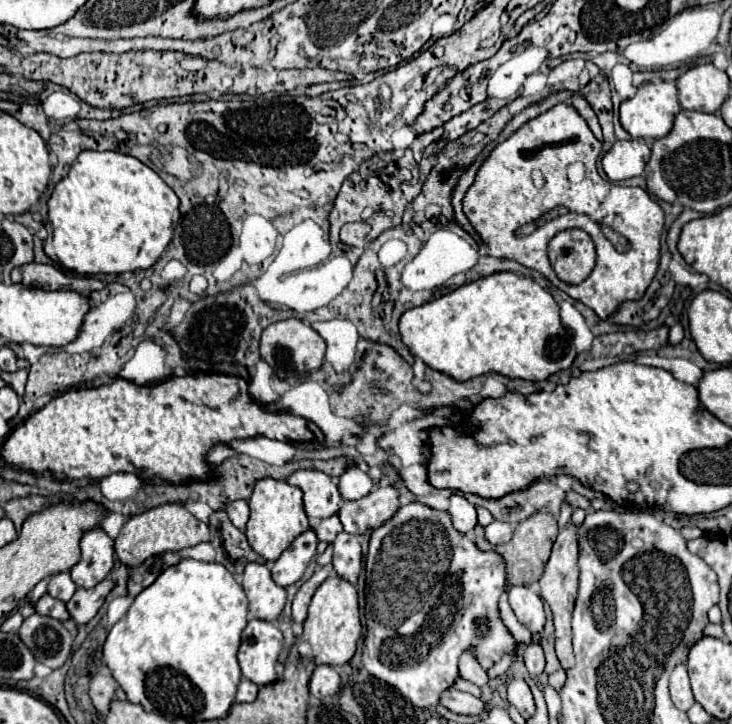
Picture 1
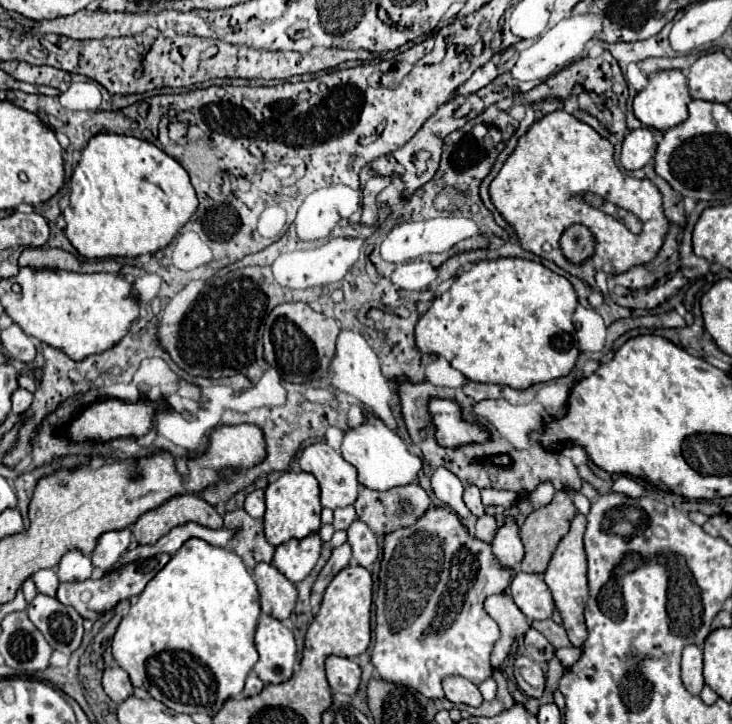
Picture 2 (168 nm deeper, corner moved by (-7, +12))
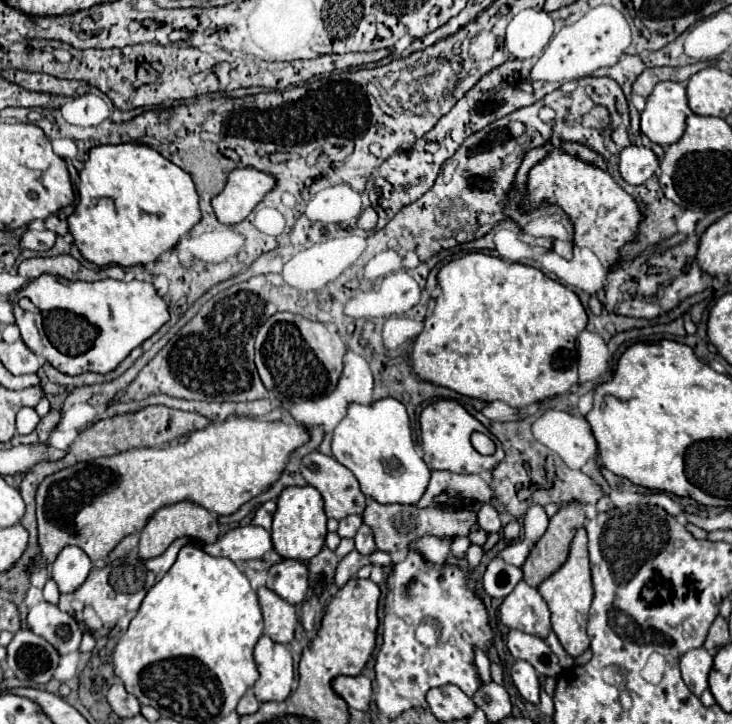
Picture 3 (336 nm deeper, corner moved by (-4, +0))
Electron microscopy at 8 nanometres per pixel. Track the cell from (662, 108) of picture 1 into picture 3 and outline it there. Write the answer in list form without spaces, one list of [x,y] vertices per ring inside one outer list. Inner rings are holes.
[[[658,82],[640,114],[640,128],[652,142],[670,146],[684,134],[688,112],[686,88],[680,82]]]

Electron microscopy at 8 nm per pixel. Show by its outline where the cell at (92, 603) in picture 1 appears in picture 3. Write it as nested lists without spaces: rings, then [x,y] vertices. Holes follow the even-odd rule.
[[[252,524],[232,528],[226,536],[218,538],[212,544],[198,540],[198,546],[206,554],[224,556],[224,558],[230,558],[232,562],[262,558],[272,548],[270,532],[260,528],[260,526],[252,526]]]

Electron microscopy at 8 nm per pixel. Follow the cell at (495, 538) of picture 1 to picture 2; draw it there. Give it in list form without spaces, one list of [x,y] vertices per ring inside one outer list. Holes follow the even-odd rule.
[[[505,518],[503,526],[497,530],[493,542],[491,542],[493,554],[499,560],[501,568],[507,568],[513,572],[521,560],[523,560],[523,544],[519,538],[519,528],[511,518]]]

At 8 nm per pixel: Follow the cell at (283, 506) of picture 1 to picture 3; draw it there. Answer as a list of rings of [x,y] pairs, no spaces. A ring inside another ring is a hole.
[[[290,486],[284,488],[276,500],[276,512],[272,522],[272,544],[282,558],[294,558],[308,562],[324,546],[326,536],[326,514],[322,496],[312,486]]]

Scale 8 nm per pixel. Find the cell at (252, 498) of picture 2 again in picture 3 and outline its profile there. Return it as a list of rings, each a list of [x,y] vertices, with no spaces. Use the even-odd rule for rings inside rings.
[[[274,500],[264,502],[264,504],[256,510],[256,514],[254,514],[254,518],[252,518],[252,524],[254,524],[254,526],[262,526],[264,530],[270,530],[274,510],[276,510],[276,502],[274,502]]]

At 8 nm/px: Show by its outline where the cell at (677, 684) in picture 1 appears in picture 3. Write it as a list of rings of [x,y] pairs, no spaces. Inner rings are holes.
[[[704,648],[690,650],[680,656],[682,680],[694,696],[700,696],[708,688],[708,672],[712,668],[712,654]]]

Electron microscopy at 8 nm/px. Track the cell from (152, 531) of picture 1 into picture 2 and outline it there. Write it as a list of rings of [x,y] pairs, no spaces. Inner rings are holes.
[[[183,494],[175,496],[163,506],[145,512],[135,524],[133,524],[133,536],[139,544],[155,544],[161,536],[165,536],[171,528],[197,522],[207,528],[221,528],[223,518],[217,510],[213,510],[211,504],[207,504],[203,498],[195,494]]]

